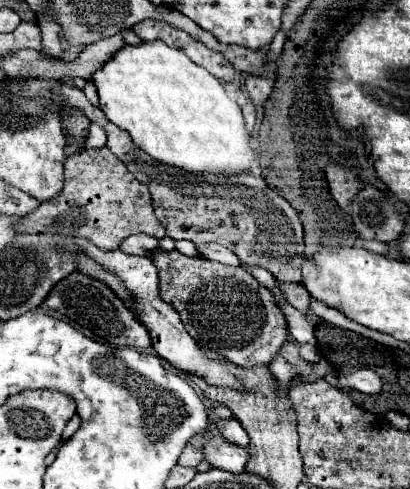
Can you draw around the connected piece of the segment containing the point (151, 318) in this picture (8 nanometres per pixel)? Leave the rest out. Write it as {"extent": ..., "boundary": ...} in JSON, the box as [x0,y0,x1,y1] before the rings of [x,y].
{"extent":[78,239,244,391],"boundary":[[[78,239],[78,243],[82,245],[82,249],[88,249],[88,255],[98,261],[104,269],[116,273],[126,287],[134,293],[136,305],[140,305],[140,317],[144,319],[146,329],[150,331],[150,339],[152,339],[152,347],[156,351],[156,355],[164,357],[166,361],[170,361],[174,367],[178,367],[184,373],[190,375],[198,375],[202,377],[208,385],[216,385],[216,387],[230,387],[236,391],[244,391],[244,385],[238,385],[238,377],[232,377],[232,373],[228,373],[228,367],[218,361],[218,359],[210,359],[206,355],[206,351],[196,343],[194,337],[190,337],[180,321],[180,315],[160,299],[158,295],[158,269],[152,265],[152,261],[148,257],[138,257],[138,255],[126,255],[122,251],[102,251],[98,249],[94,243],[86,241],[86,239]]]}

